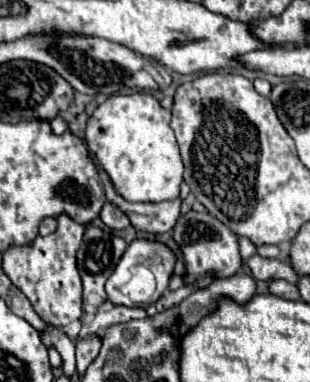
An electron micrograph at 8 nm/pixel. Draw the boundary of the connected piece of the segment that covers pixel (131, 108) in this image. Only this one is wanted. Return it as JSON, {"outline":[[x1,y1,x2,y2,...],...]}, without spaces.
{"outline":[[134,93,134,95,110,97,88,119,84,139,86,139,88,147,90,147,90,151,94,151,96,157,100,157,100,165,104,165,104,169,110,175,116,191,126,201,160,203,160,201,172,201,172,199,178,197,184,163,180,159,176,137,174,137,174,133,170,129,170,111,162,109,160,103,152,95]]}

